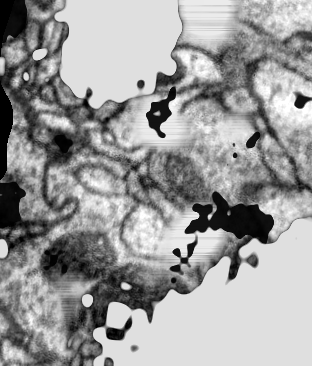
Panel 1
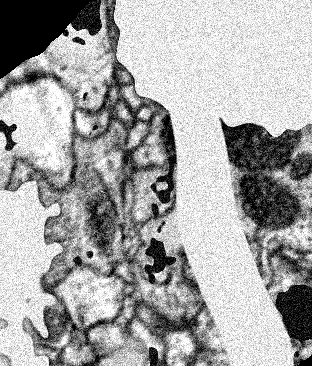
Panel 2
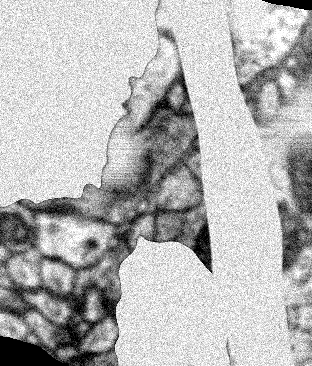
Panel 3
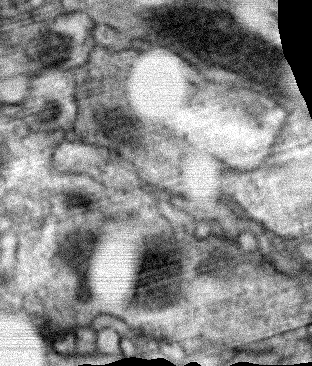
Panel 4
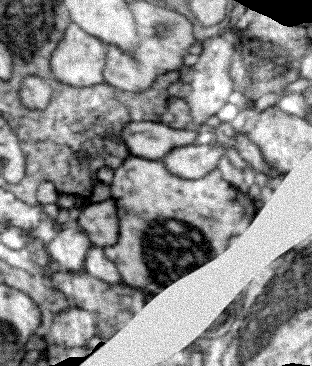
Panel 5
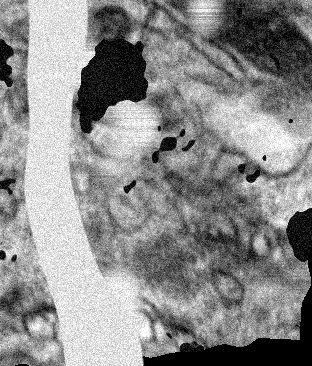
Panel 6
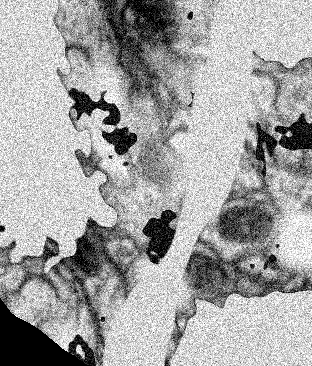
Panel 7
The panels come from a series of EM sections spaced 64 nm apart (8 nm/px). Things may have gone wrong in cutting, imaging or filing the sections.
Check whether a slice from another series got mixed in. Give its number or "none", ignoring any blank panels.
5

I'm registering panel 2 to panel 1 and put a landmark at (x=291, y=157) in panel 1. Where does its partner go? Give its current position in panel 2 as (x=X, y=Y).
(x=3, y=170)

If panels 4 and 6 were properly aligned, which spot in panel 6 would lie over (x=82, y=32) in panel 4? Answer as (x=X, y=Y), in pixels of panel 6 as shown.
(x=145, y=14)

